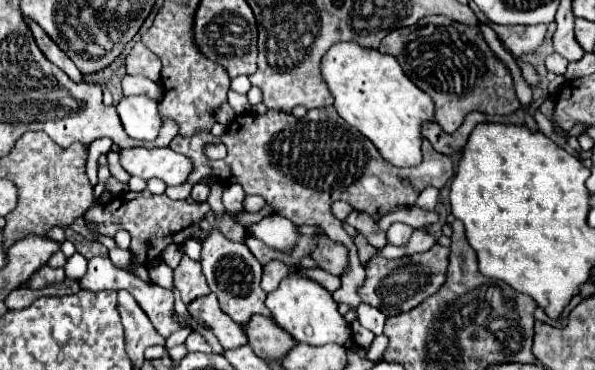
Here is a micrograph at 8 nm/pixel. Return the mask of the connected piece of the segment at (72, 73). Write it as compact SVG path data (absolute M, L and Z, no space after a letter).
M25 18L25 22L29 22L29 28L31 28L33 36L35 36L35 42L41 48L41 52L45 54L45 58L49 58L55 66L59 66L65 74L69 74L69 78L81 82L83 74L77 70L77 66L73 66L73 62L67 58L67 54L57 44L53 44L53 40L35 22L31 22L29 18Z

